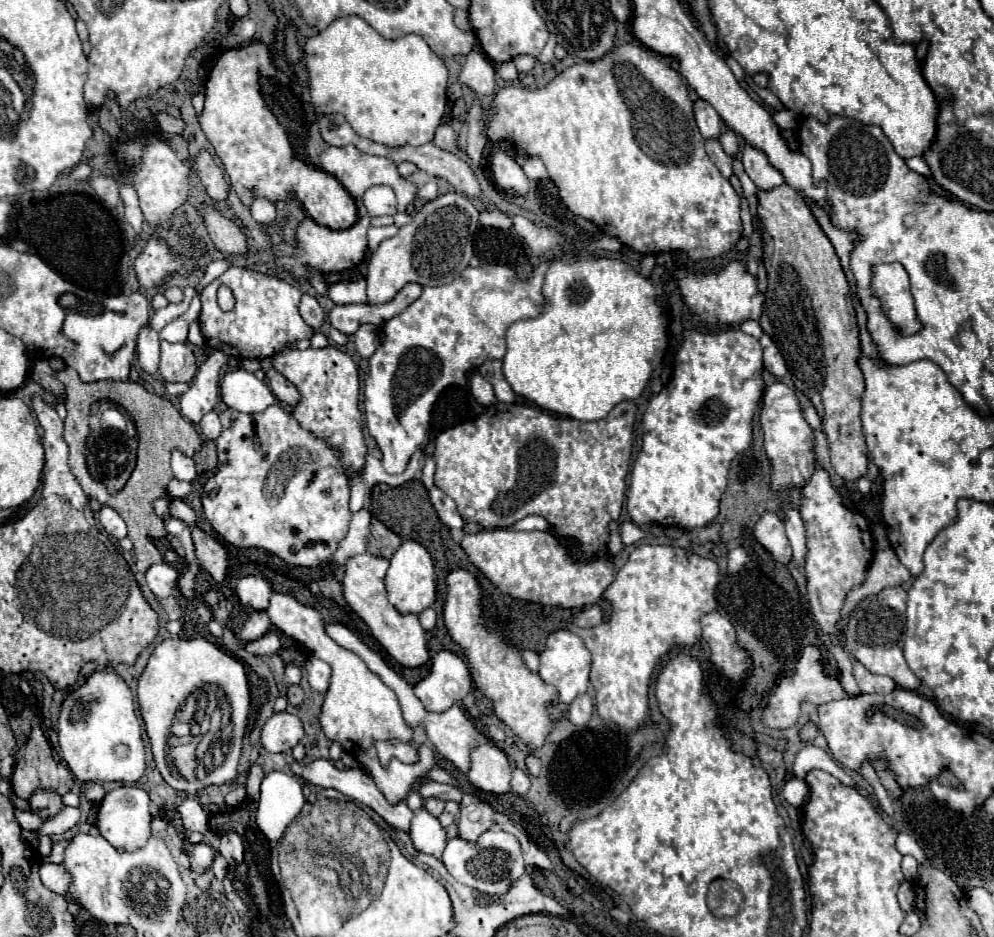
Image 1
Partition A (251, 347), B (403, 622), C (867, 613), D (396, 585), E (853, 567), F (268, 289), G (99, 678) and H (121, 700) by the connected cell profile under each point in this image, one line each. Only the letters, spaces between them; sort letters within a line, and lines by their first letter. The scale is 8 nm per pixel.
A F
B
C
D
E
G H

